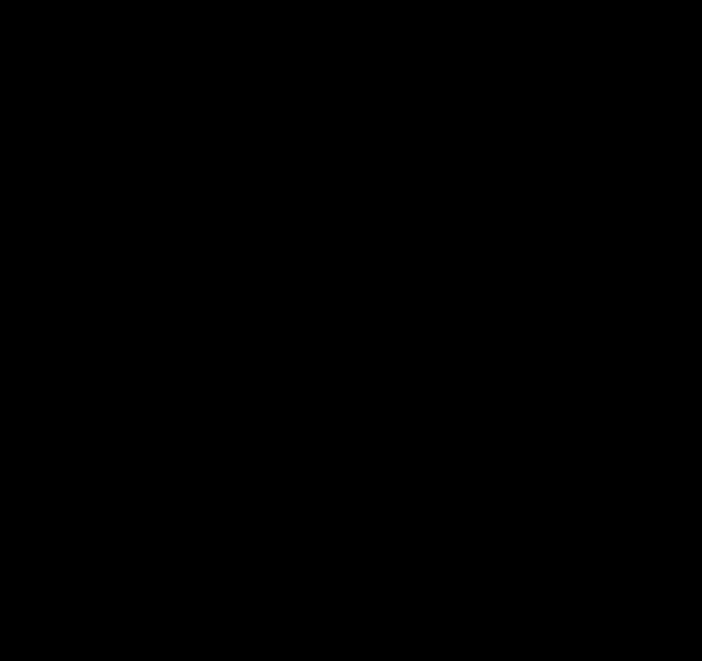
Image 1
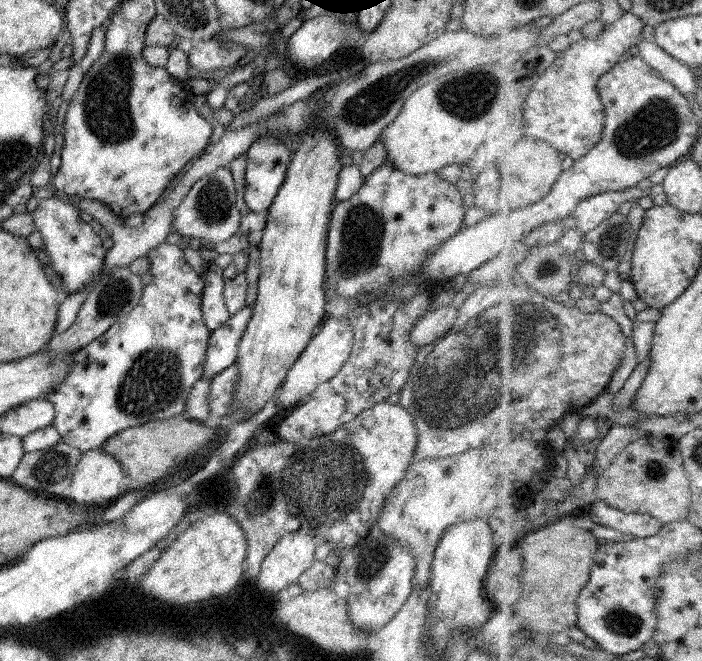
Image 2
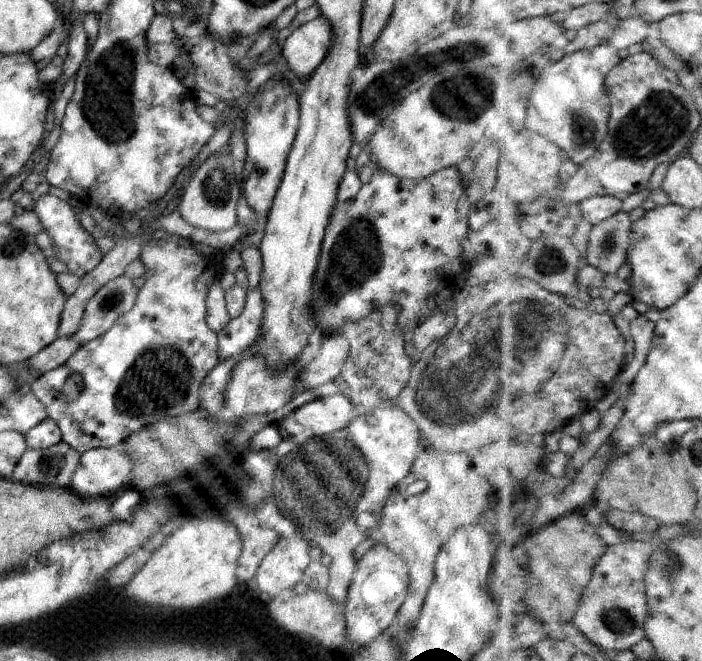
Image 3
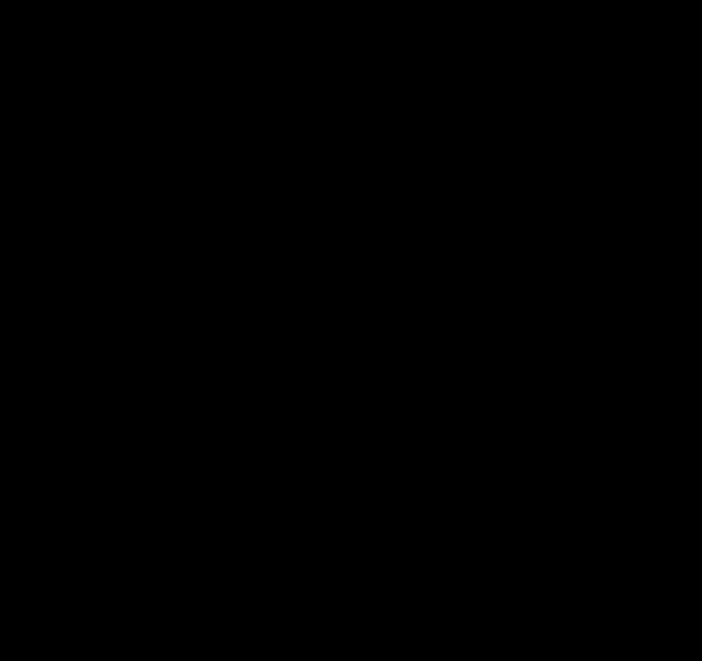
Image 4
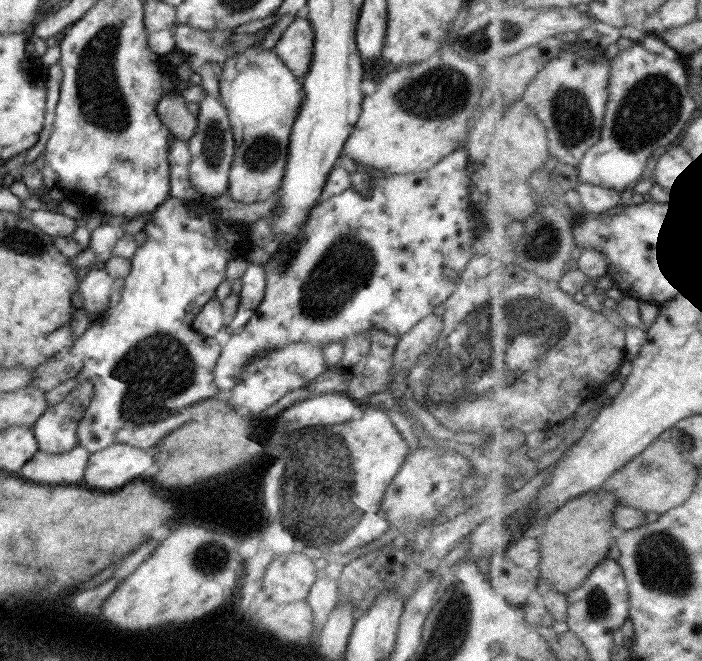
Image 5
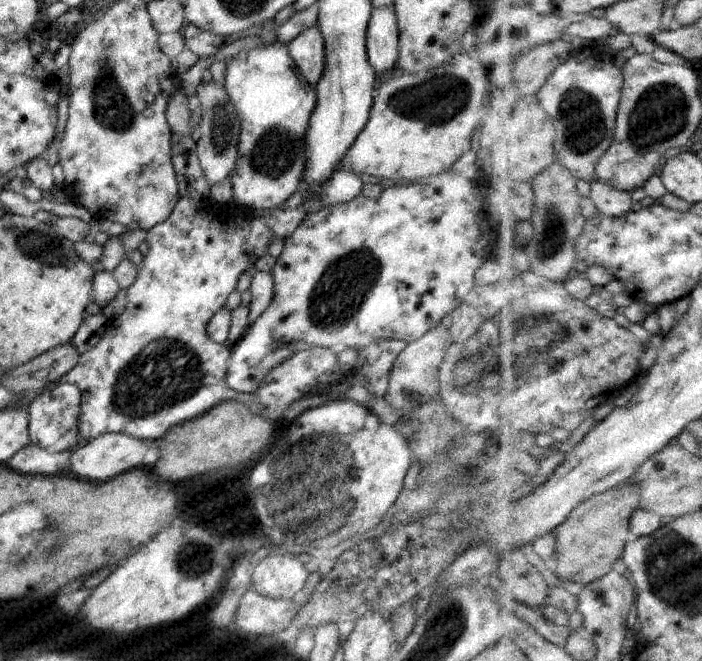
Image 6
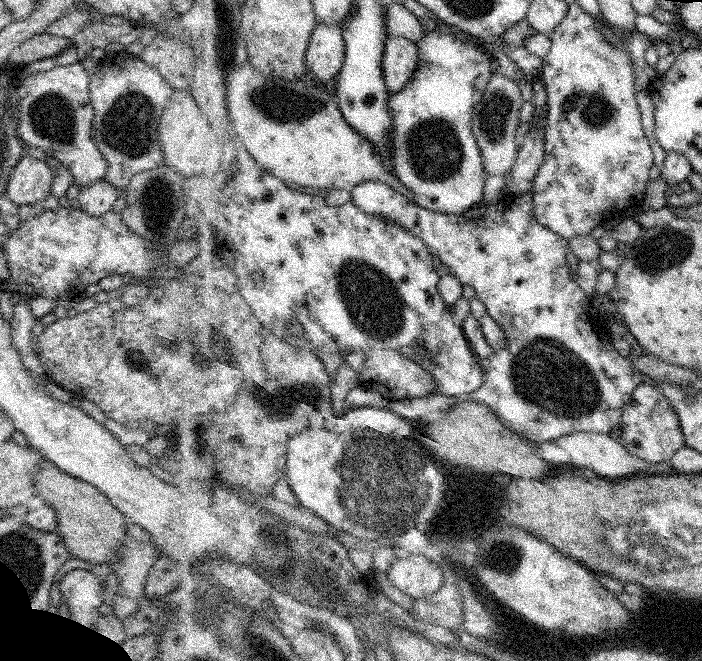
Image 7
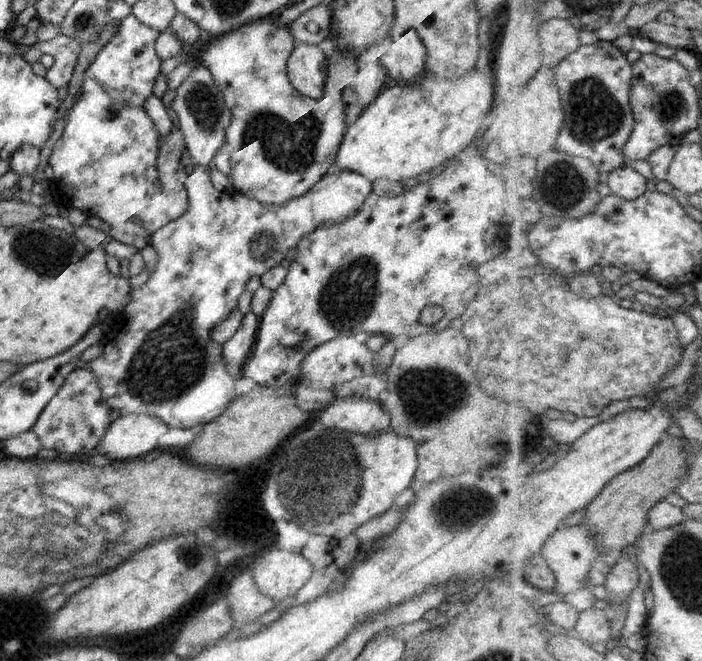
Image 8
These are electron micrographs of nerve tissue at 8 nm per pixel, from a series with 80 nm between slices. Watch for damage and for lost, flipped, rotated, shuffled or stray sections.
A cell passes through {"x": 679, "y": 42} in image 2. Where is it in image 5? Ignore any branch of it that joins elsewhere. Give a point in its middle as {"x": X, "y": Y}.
{"x": 684, "y": 10}

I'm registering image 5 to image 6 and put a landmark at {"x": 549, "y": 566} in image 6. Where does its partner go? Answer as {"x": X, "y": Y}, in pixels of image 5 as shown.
{"x": 541, "y": 561}

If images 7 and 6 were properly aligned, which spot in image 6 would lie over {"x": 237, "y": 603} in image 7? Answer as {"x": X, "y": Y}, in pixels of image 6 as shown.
{"x": 454, "y": 607}

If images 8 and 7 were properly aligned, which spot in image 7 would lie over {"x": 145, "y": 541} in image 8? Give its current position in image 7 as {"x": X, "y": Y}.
{"x": 556, "y": 544}

